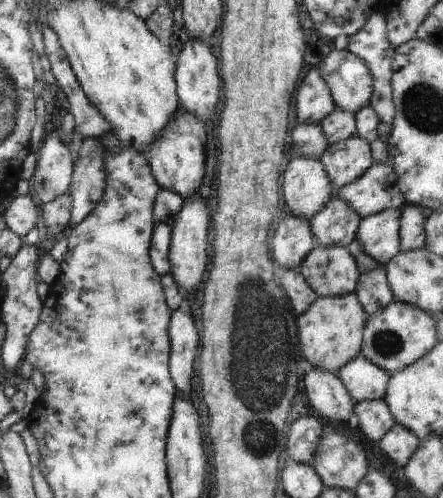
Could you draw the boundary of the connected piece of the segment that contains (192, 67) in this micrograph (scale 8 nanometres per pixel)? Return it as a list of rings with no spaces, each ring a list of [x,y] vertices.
[[[196,37],[190,38],[178,53],[176,62],[175,83],[179,104],[184,106],[189,113],[197,116],[201,121],[210,118],[216,110],[218,98],[220,98],[220,78],[218,78],[218,64],[214,54],[208,48],[208,42],[204,44]]]

